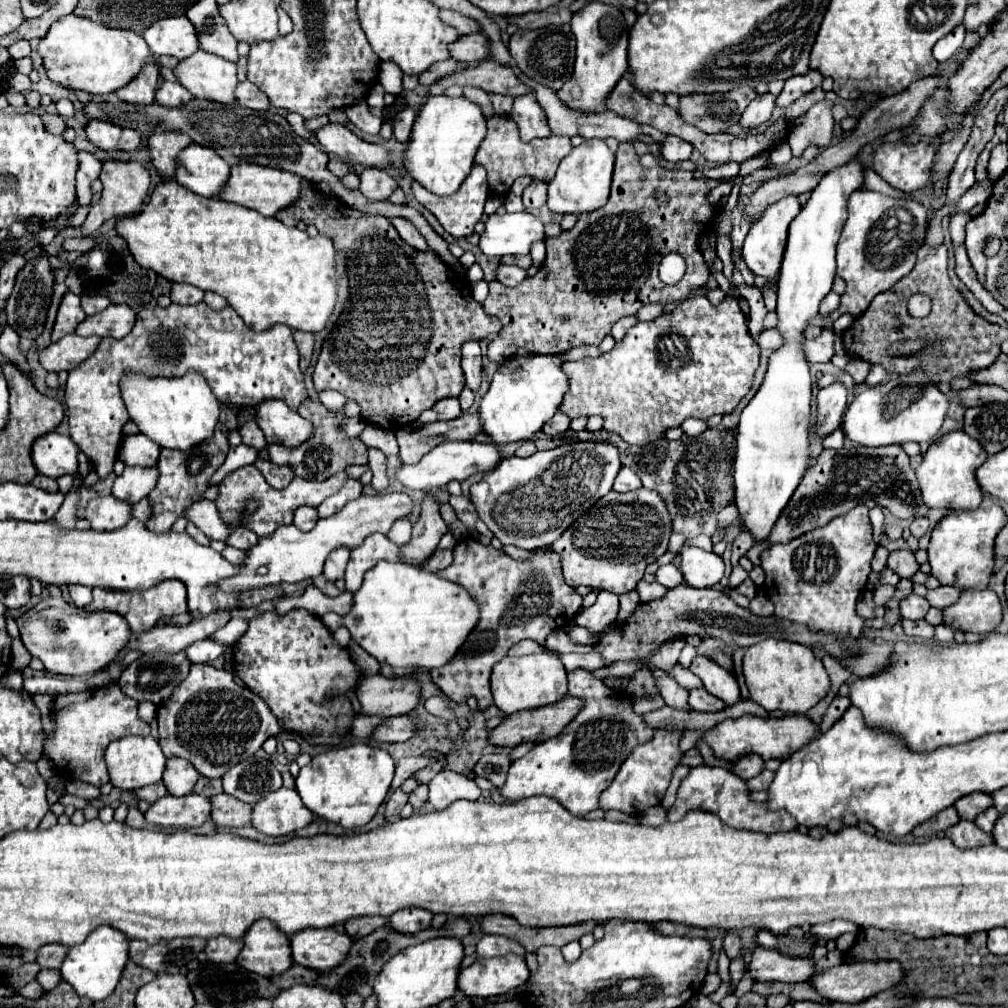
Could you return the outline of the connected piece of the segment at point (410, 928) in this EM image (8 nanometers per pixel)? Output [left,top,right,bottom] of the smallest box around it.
[389,908,433,934]

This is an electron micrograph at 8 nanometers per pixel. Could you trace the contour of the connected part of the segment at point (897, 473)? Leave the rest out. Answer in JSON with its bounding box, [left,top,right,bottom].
[767,446,929,542]

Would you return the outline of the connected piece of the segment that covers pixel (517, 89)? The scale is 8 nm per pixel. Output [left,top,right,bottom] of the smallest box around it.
[439,60,529,98]

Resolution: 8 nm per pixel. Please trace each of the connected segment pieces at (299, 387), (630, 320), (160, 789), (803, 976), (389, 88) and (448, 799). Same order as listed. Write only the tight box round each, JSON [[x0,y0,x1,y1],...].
[[65,302,307,478],[611,316,637,342],[135,782,167,802],[749,946,815,982],[379,62,403,96],[429,770,481,810]]

